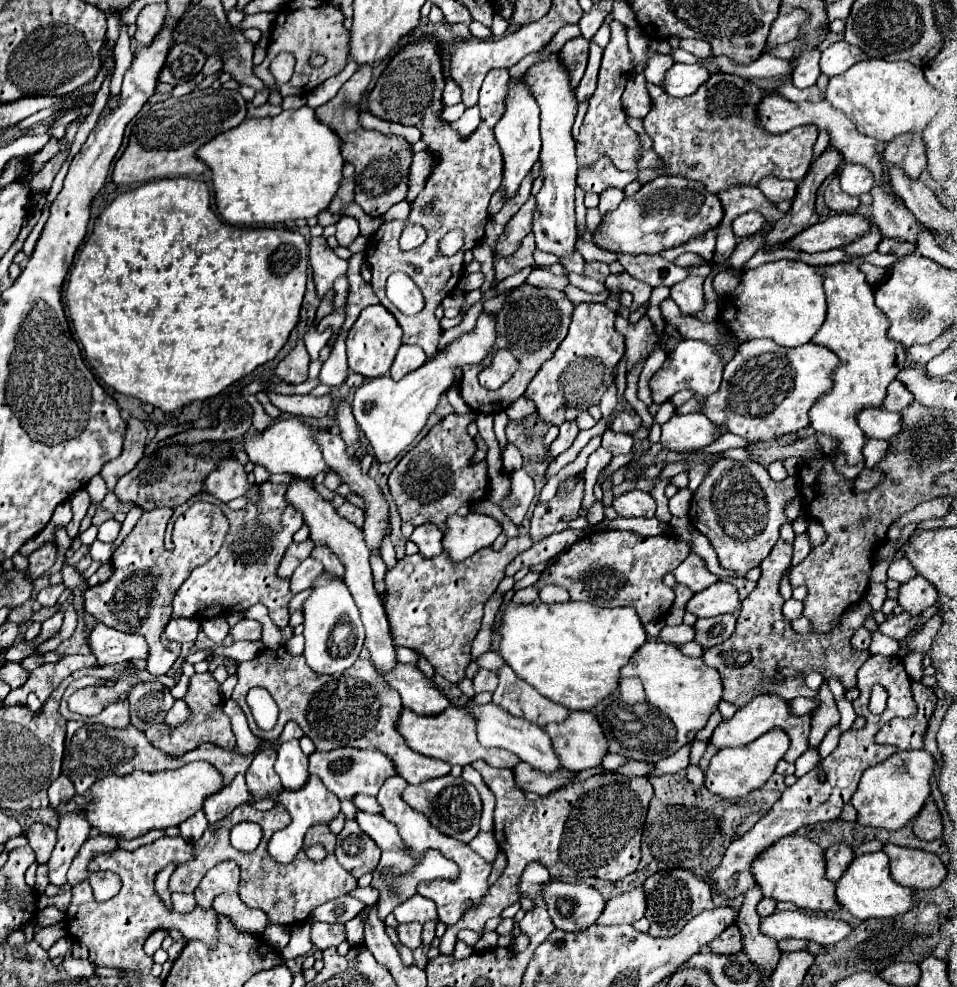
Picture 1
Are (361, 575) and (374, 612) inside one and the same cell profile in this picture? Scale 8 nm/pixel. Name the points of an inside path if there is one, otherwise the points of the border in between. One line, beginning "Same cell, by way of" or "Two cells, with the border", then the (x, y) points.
Same cell, by way of (363, 594)

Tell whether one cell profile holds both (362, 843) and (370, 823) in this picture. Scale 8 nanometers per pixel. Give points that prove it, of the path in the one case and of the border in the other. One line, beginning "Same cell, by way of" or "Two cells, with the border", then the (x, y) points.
Two cells, with the border (356, 819), (360, 828), (372, 838), (373, 843), (376, 843), (377, 847), (381, 850), (380, 863), (374, 870)

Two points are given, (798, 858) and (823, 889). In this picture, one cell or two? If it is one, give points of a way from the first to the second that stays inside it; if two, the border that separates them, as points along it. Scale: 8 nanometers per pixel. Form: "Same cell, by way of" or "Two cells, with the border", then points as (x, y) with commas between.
Same cell, by way of (805, 876)

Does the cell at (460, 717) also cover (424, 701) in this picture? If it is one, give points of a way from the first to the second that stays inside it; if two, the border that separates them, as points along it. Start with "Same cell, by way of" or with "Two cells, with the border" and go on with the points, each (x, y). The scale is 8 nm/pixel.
Two cells, with the border (403, 709), (411, 710), (420, 716), (438, 716), (438, 714), (441, 714), (452, 705)

